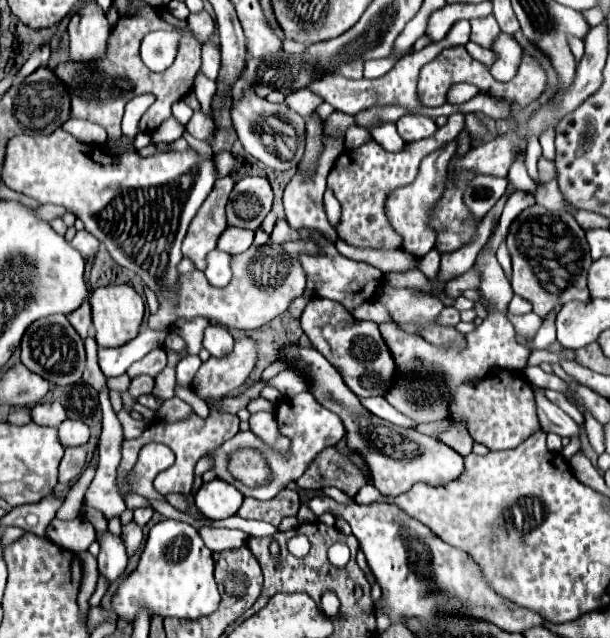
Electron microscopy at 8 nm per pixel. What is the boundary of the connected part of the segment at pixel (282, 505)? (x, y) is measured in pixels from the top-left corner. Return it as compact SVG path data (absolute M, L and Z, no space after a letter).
M284 489L284 491L280 491L280 495L276 495L276 499L270 499L269 501L256 501L256 499L246 497L238 515L244 517L244 519L266 521L266 523L278 528L284 517L298 515L298 509L300 509L298 491Z

